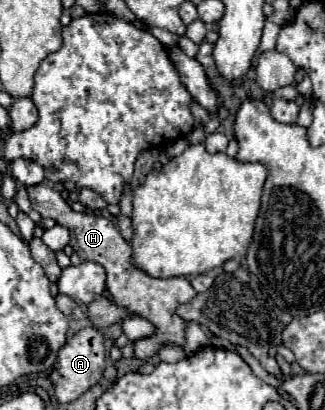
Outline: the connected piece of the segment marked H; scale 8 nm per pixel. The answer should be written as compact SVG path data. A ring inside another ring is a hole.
M43 184L31 186L31 188L27 188L27 192L29 192L31 208L37 210L41 214L41 218L51 218L51 220L55 220L55 224L61 224L69 230L69 236L71 236L69 244L73 246L73 250L79 254L81 260L93 260L105 268L107 288L109 288L115 304L129 308L137 316L147 318L149 322L153 322L157 326L157 334L153 338L143 338L143 340L135 342L135 358L147 360L149 356L153 356L159 350L159 346L163 342L173 342L173 344L183 346L185 320L181 320L175 314L175 306L189 302L197 296L195 288L189 284L187 278L153 278L153 276L149 276L141 268L133 266L131 244L123 240L123 236L119 234L119 230L115 228L115 224L109 218L73 212L71 206L61 198L61 194L57 190L43 186Z

